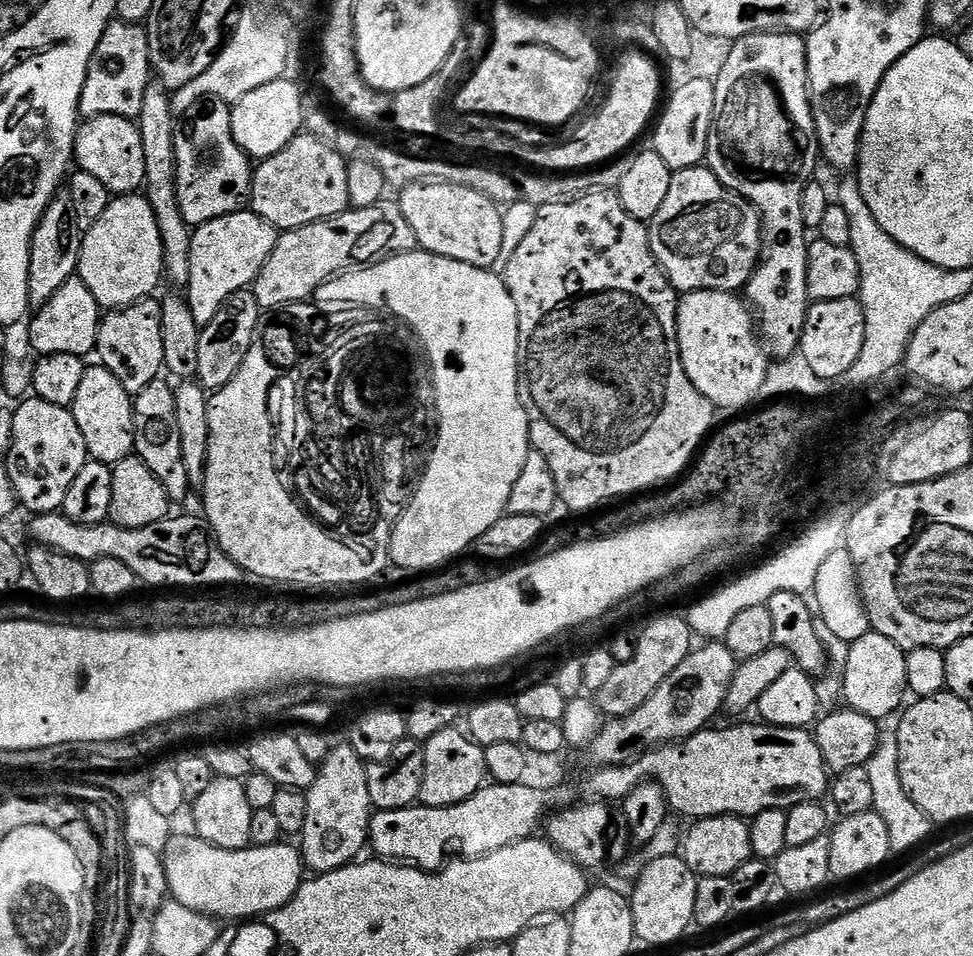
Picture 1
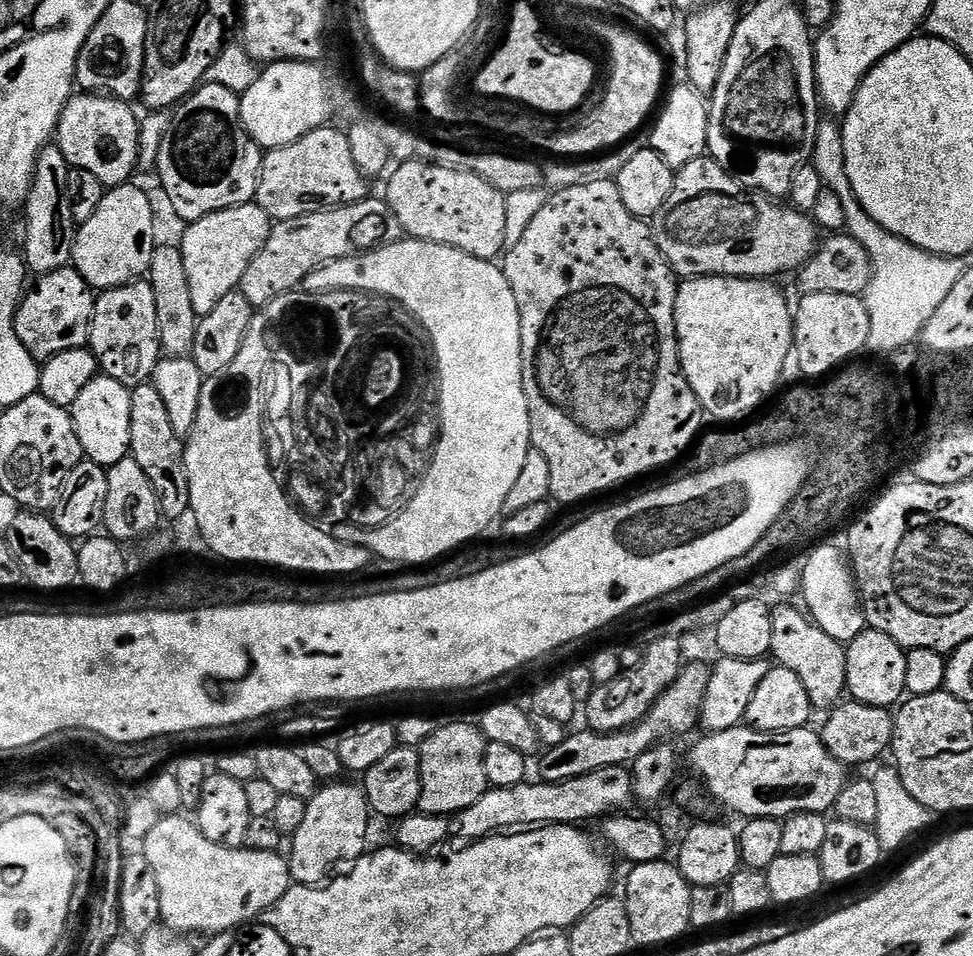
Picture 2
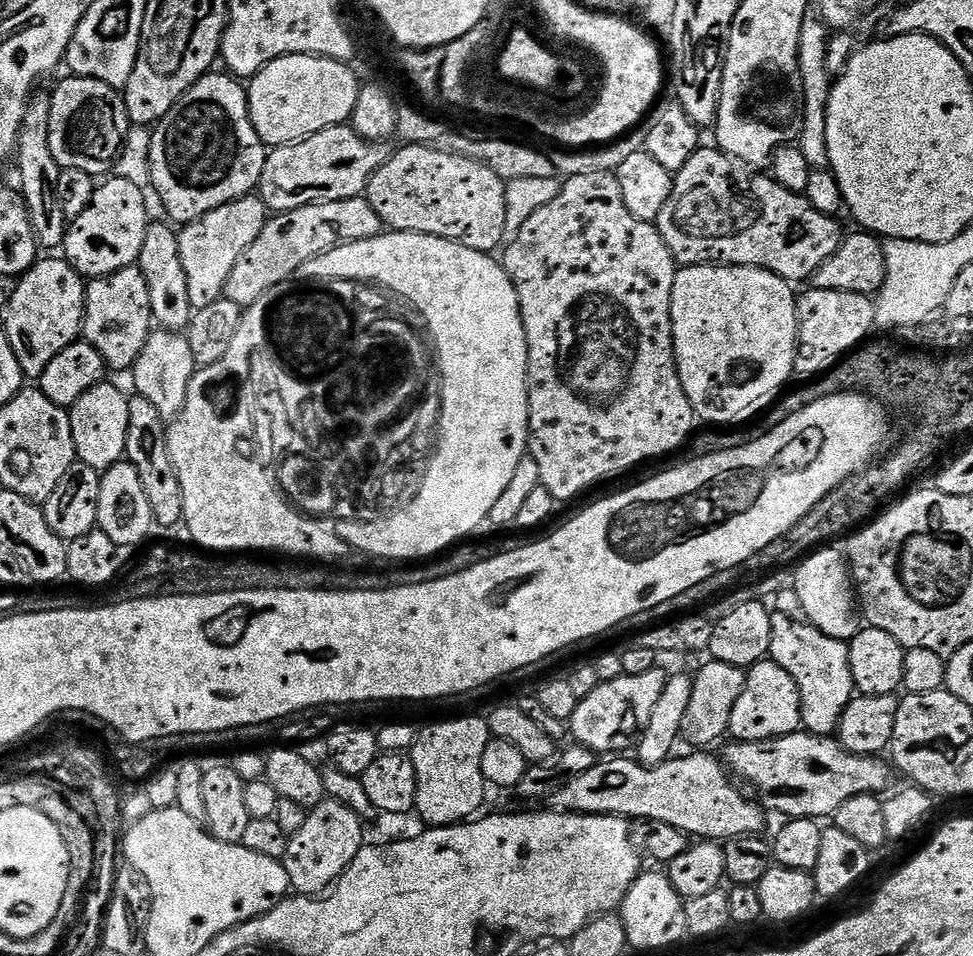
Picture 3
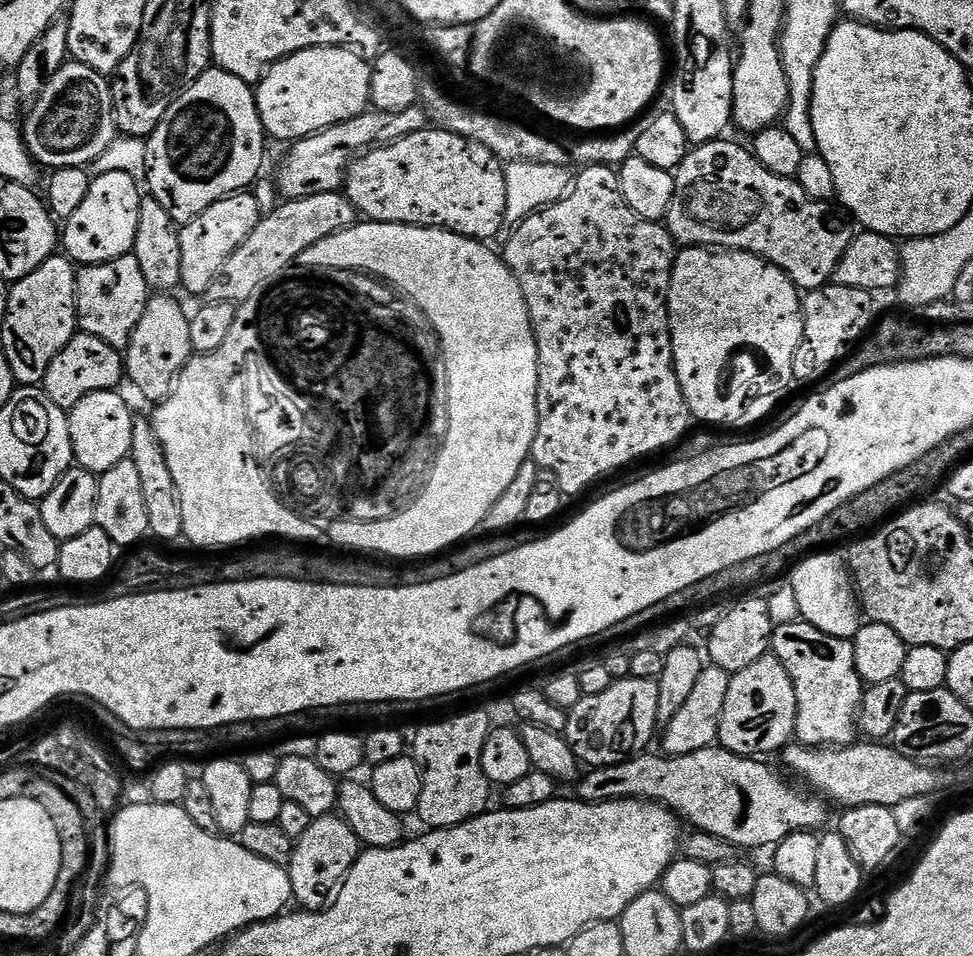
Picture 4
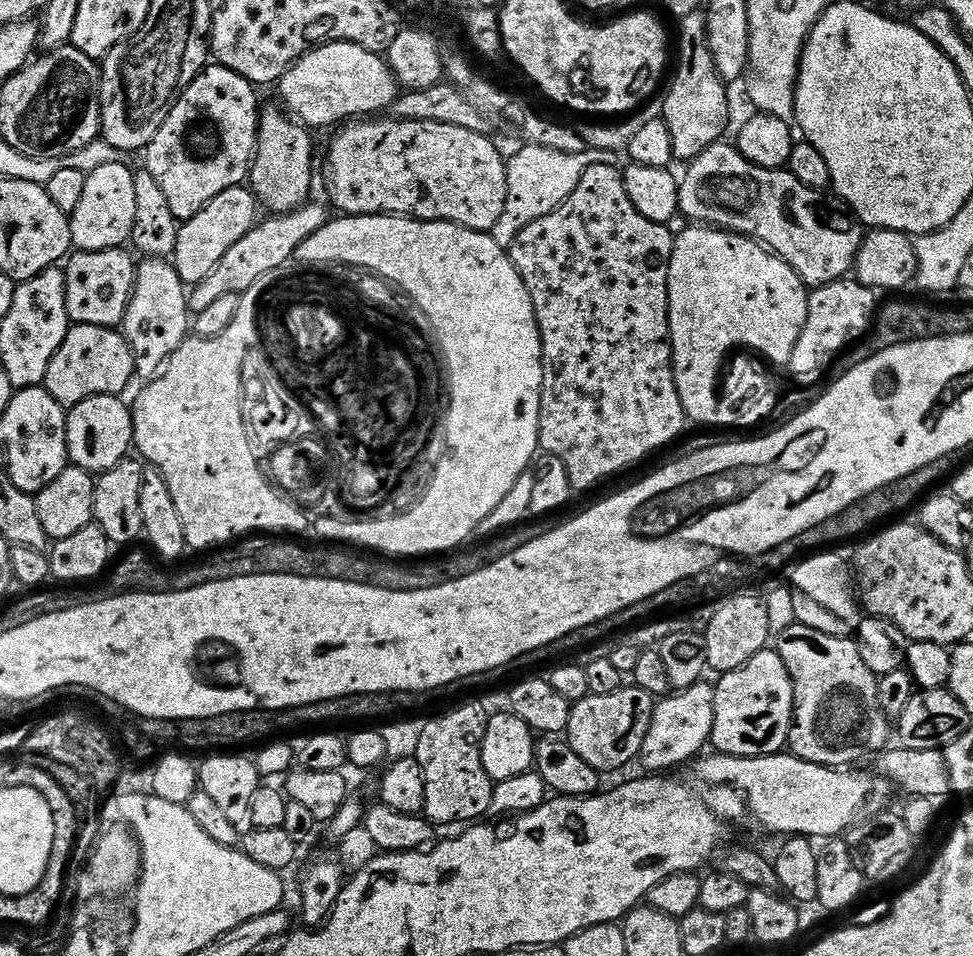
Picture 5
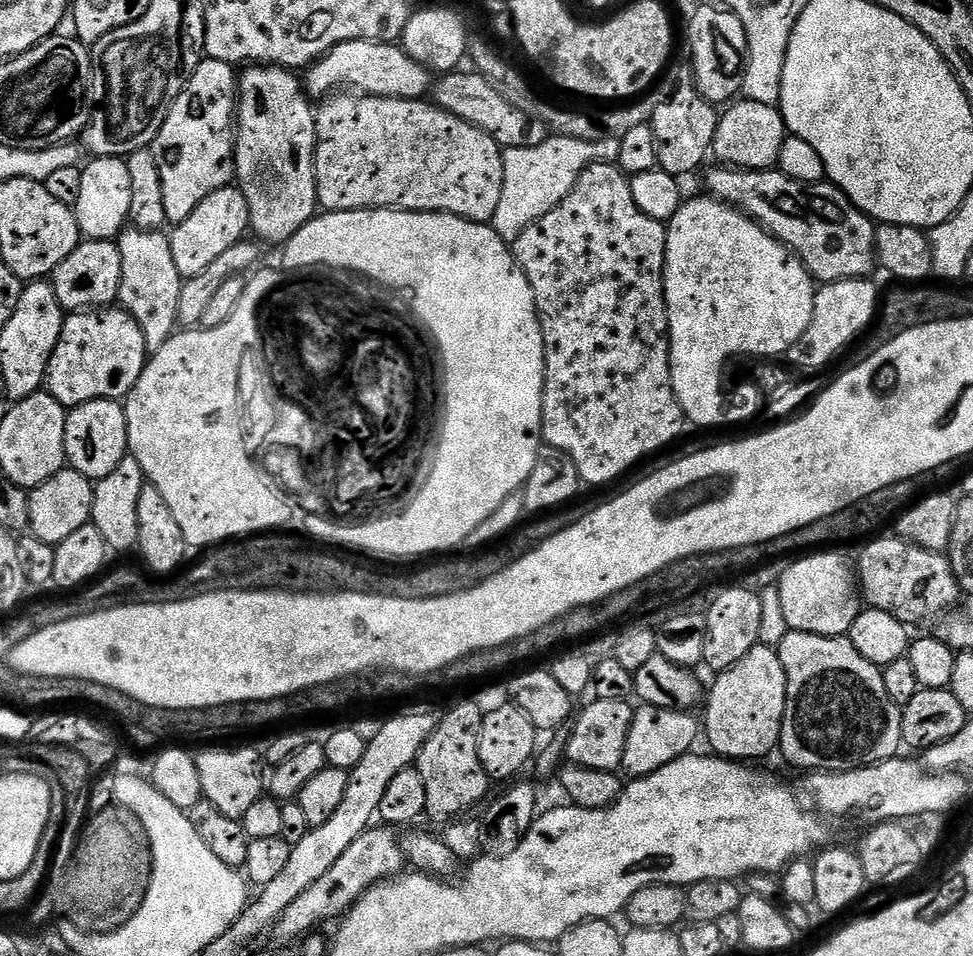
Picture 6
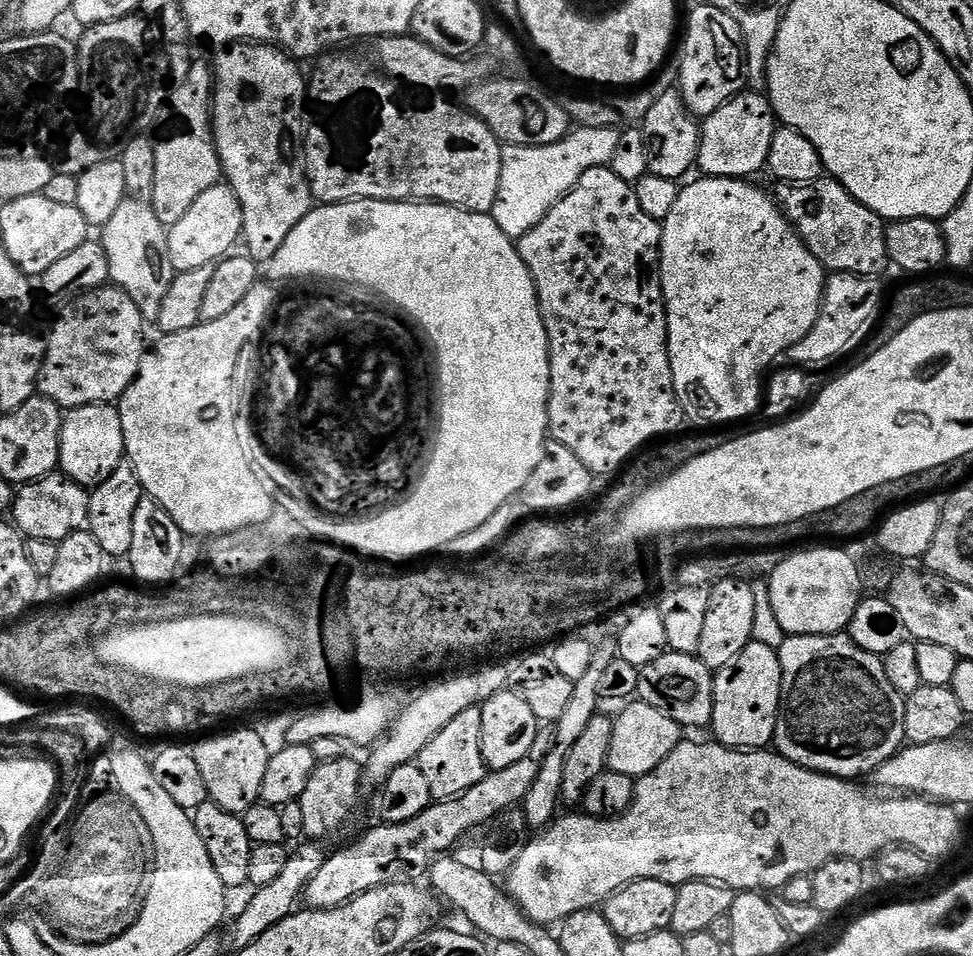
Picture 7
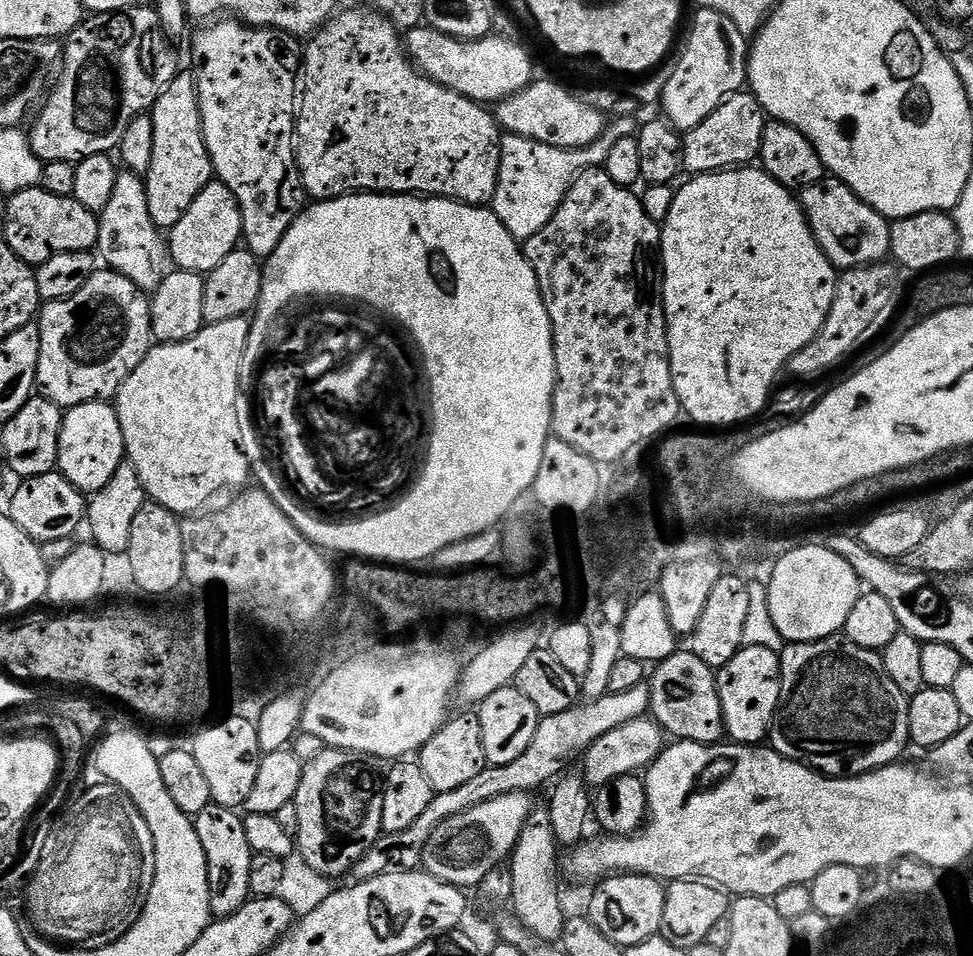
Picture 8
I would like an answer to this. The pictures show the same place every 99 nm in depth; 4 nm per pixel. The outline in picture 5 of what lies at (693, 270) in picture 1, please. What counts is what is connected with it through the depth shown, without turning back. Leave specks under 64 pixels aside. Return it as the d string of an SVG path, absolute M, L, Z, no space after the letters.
M732 142L712 144L685 168L680 180L680 212L692 219L689 221L736 232L764 245L781 256L809 289L845 279L853 271L866 228L839 196L802 186L787 170L750 163Z

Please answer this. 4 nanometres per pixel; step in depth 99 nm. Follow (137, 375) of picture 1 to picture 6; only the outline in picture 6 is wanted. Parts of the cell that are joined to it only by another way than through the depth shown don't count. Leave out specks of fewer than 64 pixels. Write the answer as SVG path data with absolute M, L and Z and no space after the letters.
M81 239L69 256L52 272L50 283L65 313L99 310L115 305L122 286L122 254L116 240Z

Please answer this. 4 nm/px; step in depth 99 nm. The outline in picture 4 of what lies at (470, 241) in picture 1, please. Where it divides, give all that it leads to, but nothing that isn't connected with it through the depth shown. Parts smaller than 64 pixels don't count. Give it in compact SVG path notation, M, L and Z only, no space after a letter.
M429 126L421 132L410 134L393 144L381 144L379 148L373 148L357 155L353 159L352 167L348 169L347 177L342 189L343 195L356 207L357 213L361 217L378 224L413 224L419 228L444 228L447 232L456 232L459 236L469 236L472 240L481 242L492 242L492 239L506 228L504 215L506 214L506 178L504 177L505 165L486 146L478 142L470 142L458 134L450 134L446 130Z

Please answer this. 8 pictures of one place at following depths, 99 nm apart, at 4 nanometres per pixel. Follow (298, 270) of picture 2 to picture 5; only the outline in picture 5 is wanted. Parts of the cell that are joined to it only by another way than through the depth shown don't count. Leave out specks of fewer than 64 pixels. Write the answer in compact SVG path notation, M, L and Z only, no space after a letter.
M305 203L304 207L296 208L293 212L273 215L272 220L261 219L250 230L250 234L244 235L231 250L218 261L218 266L202 278L202 282L191 285L188 294L189 313L195 314L207 310L218 298L226 294L243 294L262 278L262 274L270 274L270 270L279 270L286 261L302 246L310 234L316 234L326 226L330 219L330 212L327 207L320 204Z

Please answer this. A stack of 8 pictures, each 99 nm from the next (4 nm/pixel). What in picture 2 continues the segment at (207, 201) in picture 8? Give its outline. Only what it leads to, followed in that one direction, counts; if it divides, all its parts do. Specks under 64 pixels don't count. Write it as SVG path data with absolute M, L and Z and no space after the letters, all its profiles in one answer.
M253 202L206 214L187 225L179 249L186 266L186 278L190 282L190 302L194 302L197 318L210 314L226 294L239 289L246 266L254 262L254 254L258 254L266 238L270 238L273 223L266 210Z

